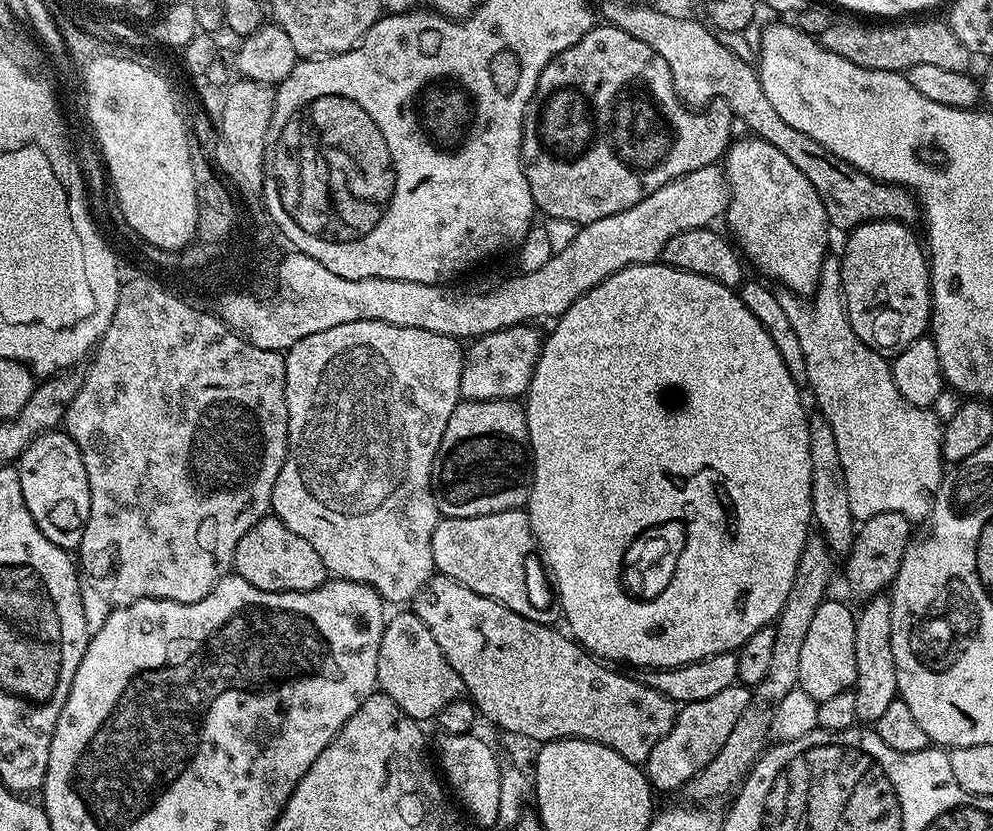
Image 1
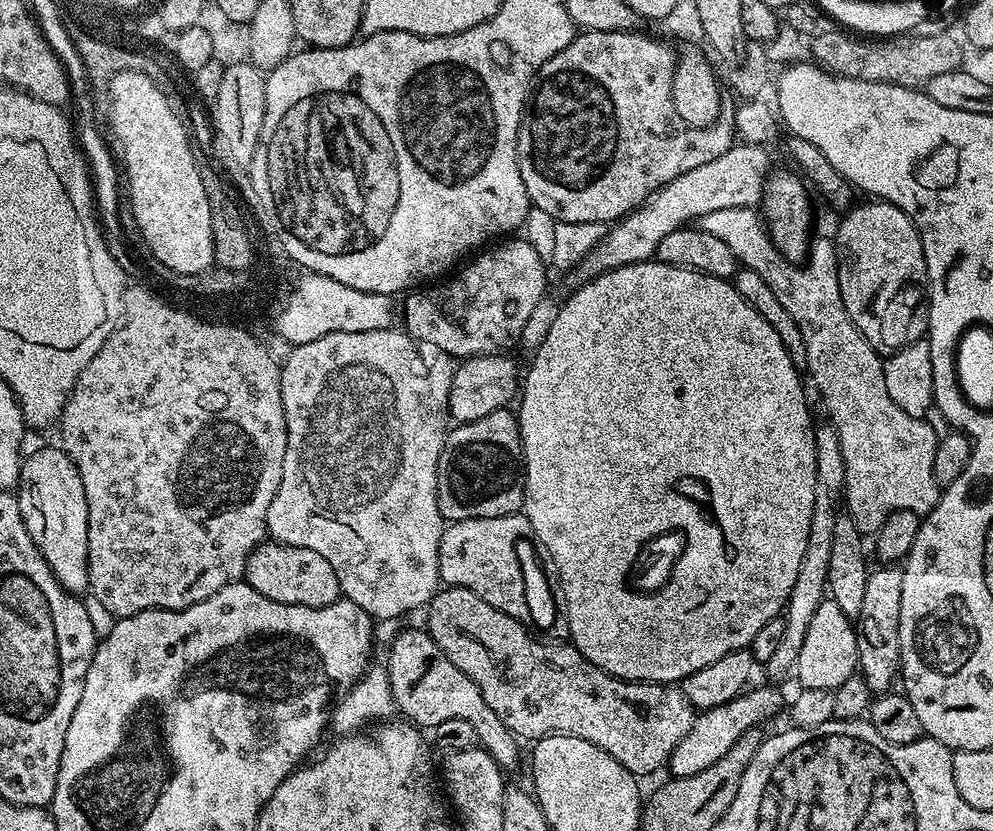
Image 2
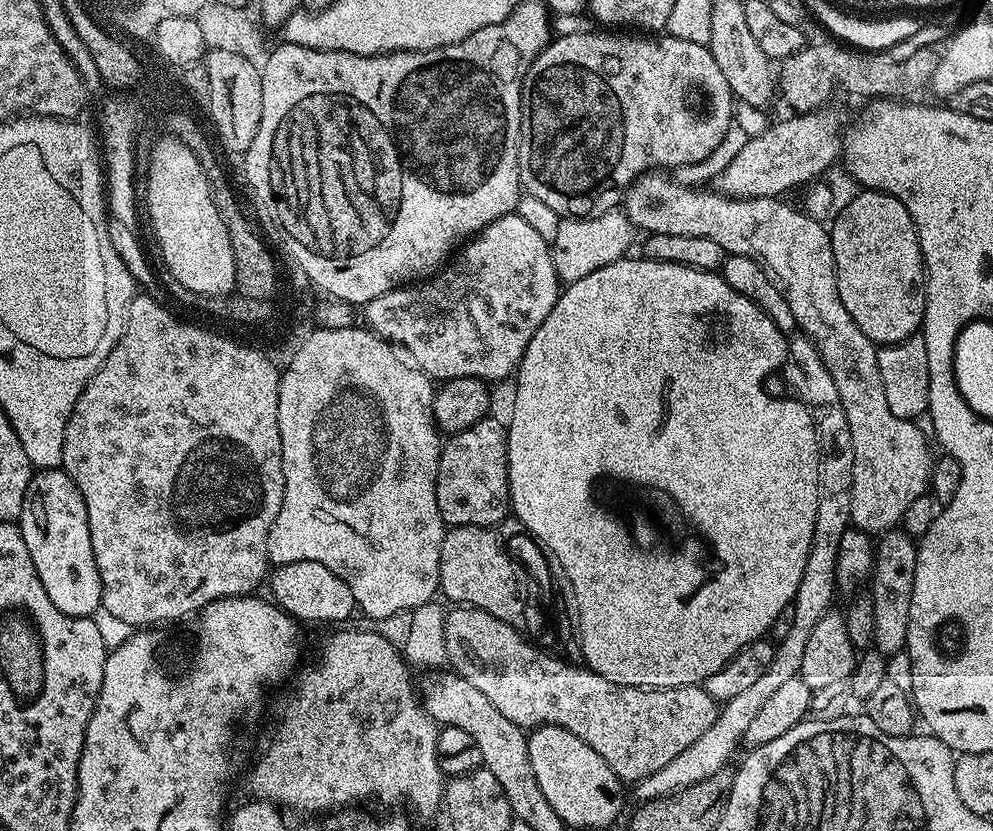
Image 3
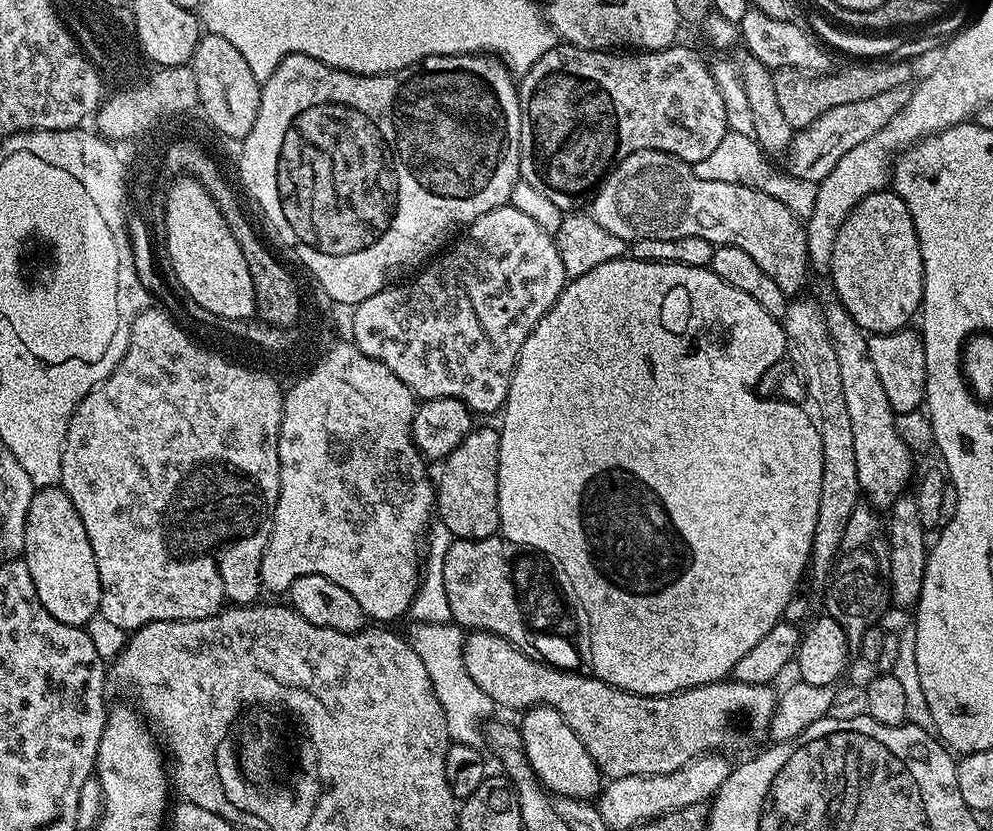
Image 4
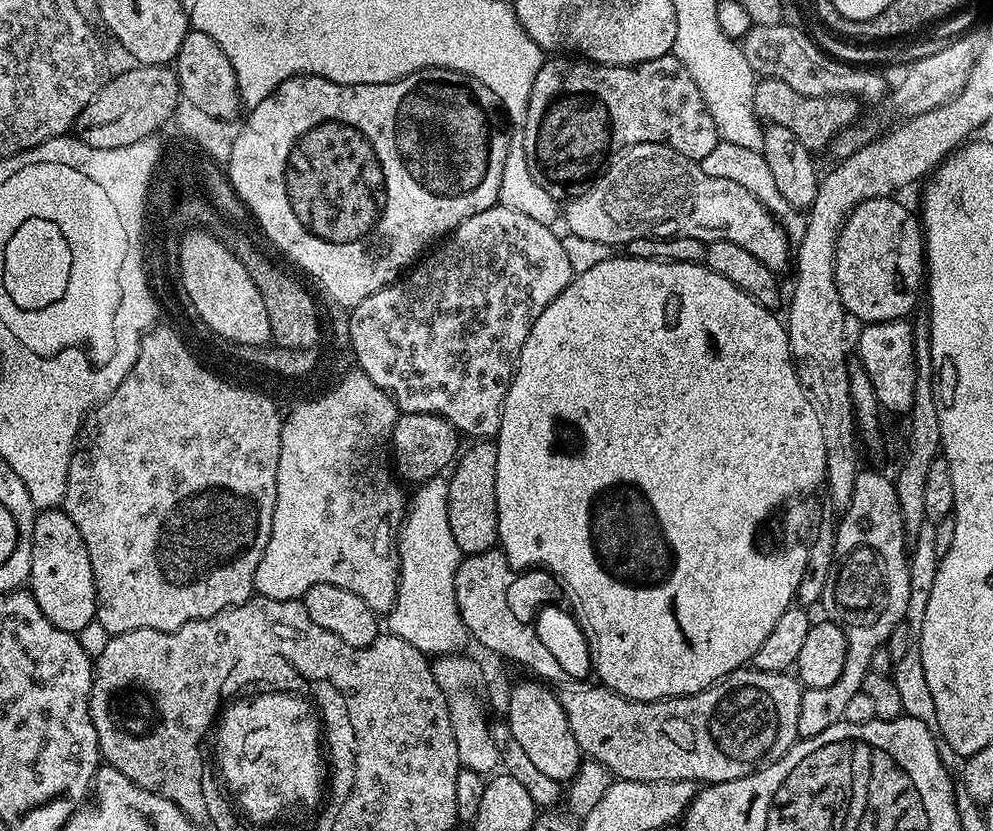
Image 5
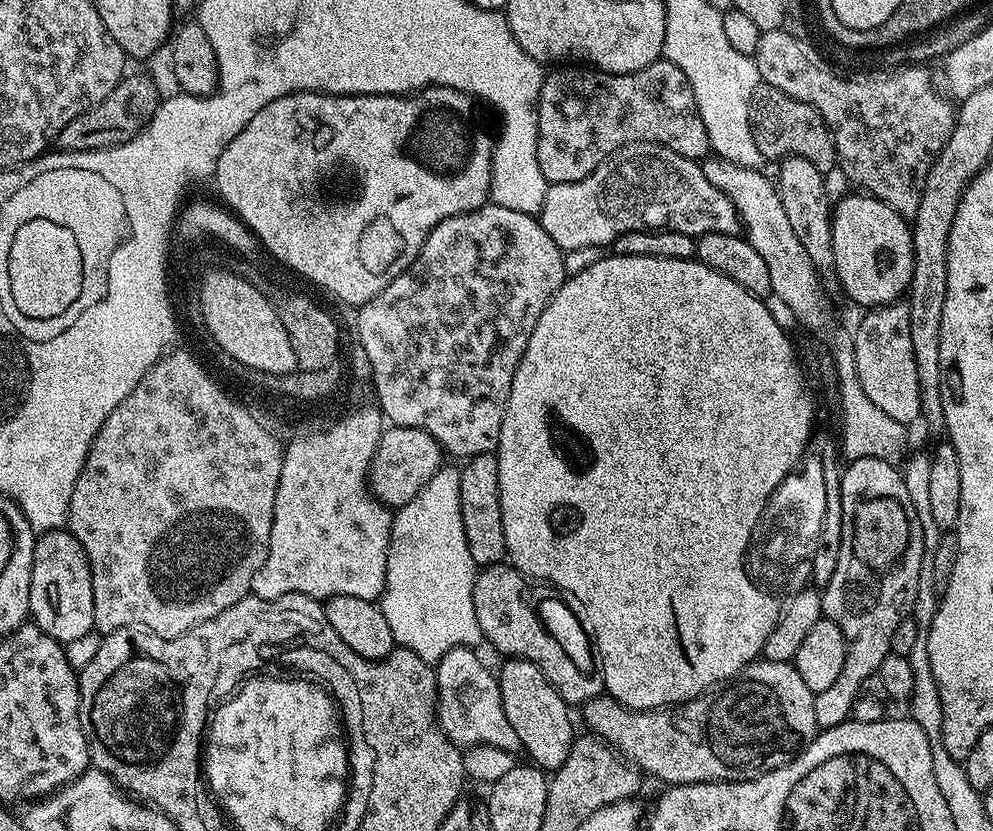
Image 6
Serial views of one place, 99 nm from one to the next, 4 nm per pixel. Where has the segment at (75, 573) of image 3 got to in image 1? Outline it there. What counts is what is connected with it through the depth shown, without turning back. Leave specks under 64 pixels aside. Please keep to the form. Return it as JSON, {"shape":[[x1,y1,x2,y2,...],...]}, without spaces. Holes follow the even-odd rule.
{"shape":[[63,430,47,432,30,442,18,461,20,481,22,482,22,498,26,498,26,510,34,518,38,530,50,538,59,548,72,550,77,547,84,533,84,527,90,514,90,486,86,478,86,466,82,462,82,454,68,433]]}

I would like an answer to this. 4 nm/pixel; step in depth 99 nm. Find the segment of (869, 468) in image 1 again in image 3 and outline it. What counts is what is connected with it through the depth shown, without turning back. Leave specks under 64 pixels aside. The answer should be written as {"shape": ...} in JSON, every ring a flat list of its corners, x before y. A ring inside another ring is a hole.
{"shape":[[653,170,645,172,643,176,639,176,628,187,627,192,624,193,622,209,625,215,628,216,633,227,641,233,682,234,683,236,693,236,694,238,710,238,710,242,718,242,718,246,722,246,722,250,727,255,754,258,754,262,758,262,758,266,762,266,762,270,766,270,766,278,770,278,770,282,774,282,774,286,778,286,782,298,786,298,786,306,790,306,790,314,794,314,794,322,797,329,803,335,807,336,810,342,814,342,814,346,818,350,818,354,822,358,826,370,830,370,830,378,834,378,834,386,838,386,838,398,842,398,842,410,846,410,846,422,850,422,850,438,854,438,854,482,852,483,852,501,850,502,852,524,859,531,869,534,883,534,895,529,903,521,910,502,914,502,914,498,925,495,929,491,934,455,932,456,931,450,928,449,928,440,924,437,923,430,919,428,921,425,910,420,897,418,894,414,890,414,890,406,886,406,886,390,882,390,882,374,878,374,877,345,873,344,869,336,862,334,862,330,858,330,854,318,850,318,850,314,846,310,846,306,842,306,842,298,838,294,838,278,836,277,834,250,832,249,832,238,829,229,821,221,815,220,813,216,808,216,799,207,796,207,797,209,791,208,786,202,787,199,784,198,777,198,775,196,741,196,737,198,735,196,725,196,719,190,711,190,712,192,704,191,706,190,697,190,695,187,687,188,686,186,676,185,667,171]]}

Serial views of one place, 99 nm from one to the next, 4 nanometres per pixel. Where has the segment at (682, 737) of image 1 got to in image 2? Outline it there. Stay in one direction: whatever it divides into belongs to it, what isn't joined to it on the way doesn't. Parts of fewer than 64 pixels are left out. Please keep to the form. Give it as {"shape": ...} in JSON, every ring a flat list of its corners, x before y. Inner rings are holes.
{"shape":[[754,688,745,691,738,698,734,698,722,706,705,708,697,715,686,738,682,738,682,742,678,742,678,746,674,746,668,759,666,768,667,771,672,771,669,773,673,777,698,774,702,770,706,770,706,766,714,766,714,762,718,762,718,758,722,758,722,754,726,754,726,750,730,750,730,746,734,746,734,742,738,742,738,738,742,738,742,734,746,734,746,730,760,728,763,720,770,719,783,704,785,707,786,700,780,697,778,689]]}

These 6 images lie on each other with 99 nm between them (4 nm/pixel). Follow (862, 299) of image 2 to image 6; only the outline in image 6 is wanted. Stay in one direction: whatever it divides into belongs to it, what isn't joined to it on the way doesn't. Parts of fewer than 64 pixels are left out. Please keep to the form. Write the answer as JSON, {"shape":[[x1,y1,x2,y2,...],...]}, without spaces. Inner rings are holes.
{"shape":[[856,194,860,196,844,196,840,201,835,201,832,210,832,241,834,242,834,276,840,279,840,284,844,287,844,292,856,304,861,304,861,309,871,310,880,308,884,304,897,303,907,293,908,285,912,282,912,271,914,270,914,246,912,245,912,229,909,221,900,216,895,210,886,206,877,196,867,194]]}

